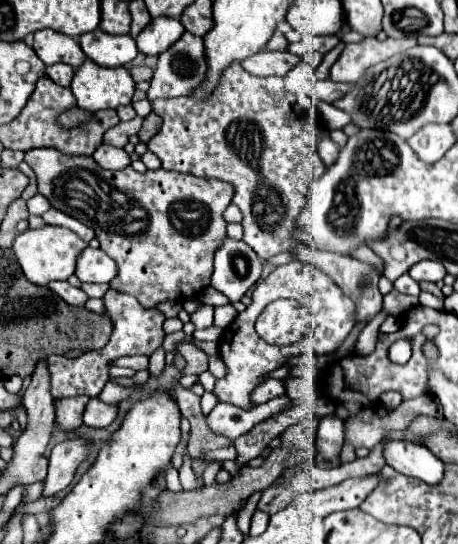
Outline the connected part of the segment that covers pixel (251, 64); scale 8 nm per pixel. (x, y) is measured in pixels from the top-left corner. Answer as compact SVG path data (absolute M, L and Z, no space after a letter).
M260 51L260 53L244 59L242 67L256 77L268 77L268 75L284 77L298 61L300 61L300 57L292 55L288 51L276 51L276 53Z

